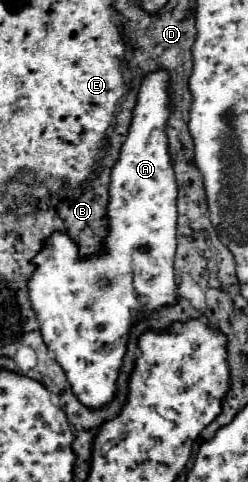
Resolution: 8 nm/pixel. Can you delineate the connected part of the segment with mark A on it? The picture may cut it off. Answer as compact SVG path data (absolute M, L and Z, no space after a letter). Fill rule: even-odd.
M160 68L144 76L142 86L138 90L138 100L132 112L132 124L128 138L120 148L120 156L110 172L110 188L108 188L108 206L106 220L108 232L102 238L102 246L94 254L80 254L78 242L66 234L56 230L50 238L42 242L40 252L30 260L34 264L34 272L28 278L28 298L38 316L42 338L48 350L56 356L56 362L66 372L66 378L78 396L78 400L88 408L100 408L112 400L116 392L116 378L122 356L126 352L128 332L132 322L138 318L158 310L164 304L176 302L176 282L174 282L174 252L176 252L176 200L178 200L178 184L176 174L168 150L168 118L170 118L170 72ZM106 282L102 288L100 284Z

